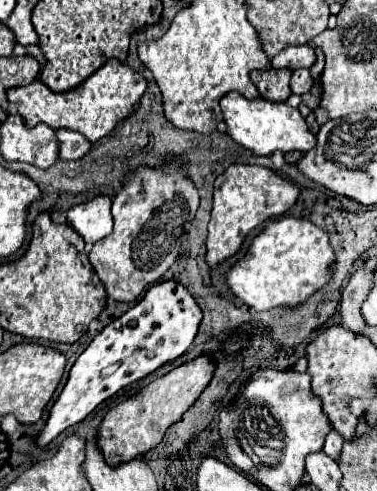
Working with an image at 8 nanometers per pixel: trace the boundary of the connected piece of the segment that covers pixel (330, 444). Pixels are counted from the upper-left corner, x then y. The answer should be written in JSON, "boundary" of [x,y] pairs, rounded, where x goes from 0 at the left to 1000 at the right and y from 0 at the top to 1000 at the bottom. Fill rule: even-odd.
{"boundary":[[[878,872],[878,880],[873,880],[867,892],[862,892],[857,921],[862,921],[867,929],[878,929],[883,937],[894,937],[894,933],[899,933],[899,912],[905,912],[905,904],[910,904],[905,884],[899,884],[889,872]]]}

